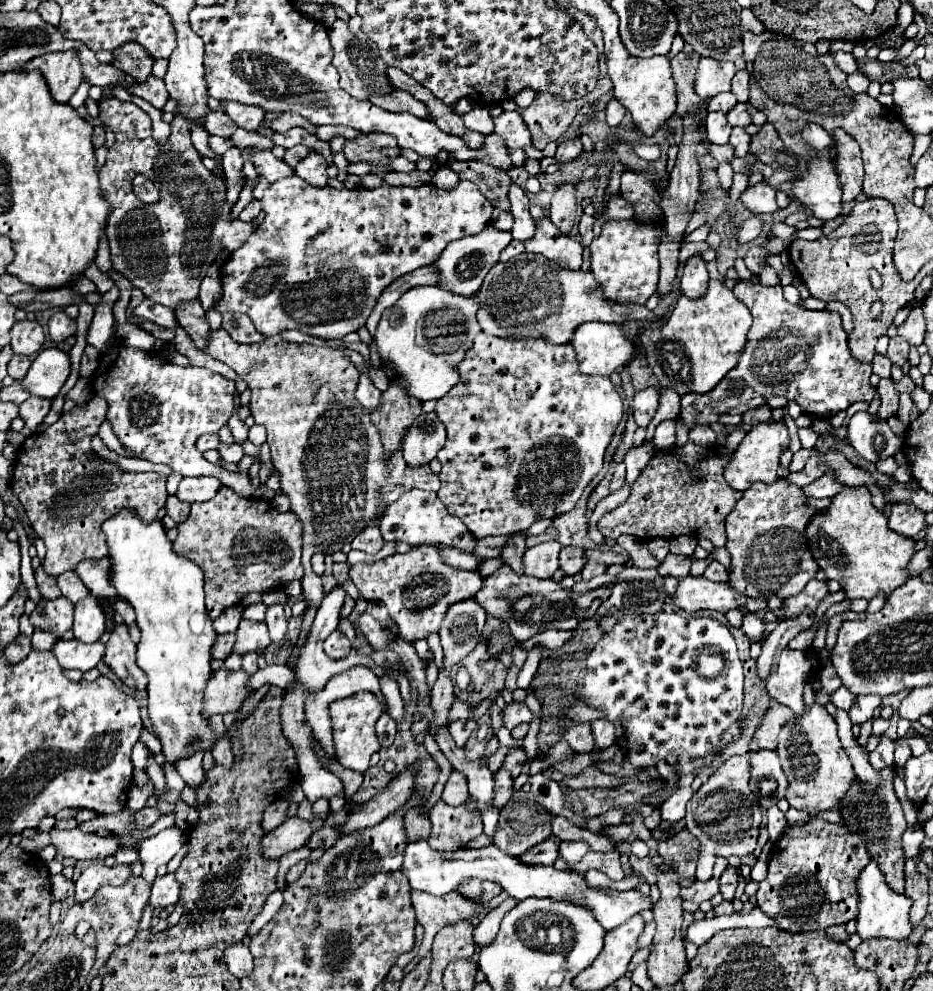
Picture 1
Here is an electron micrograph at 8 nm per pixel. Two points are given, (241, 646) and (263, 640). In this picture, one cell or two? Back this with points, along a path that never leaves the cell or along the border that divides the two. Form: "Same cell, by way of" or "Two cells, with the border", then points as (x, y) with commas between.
Same cell, by way of (252, 638)

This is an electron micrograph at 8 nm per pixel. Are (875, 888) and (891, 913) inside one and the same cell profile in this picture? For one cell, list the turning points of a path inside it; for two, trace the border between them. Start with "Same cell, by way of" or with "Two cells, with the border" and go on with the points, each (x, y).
Same cell, by way of (882, 903)

